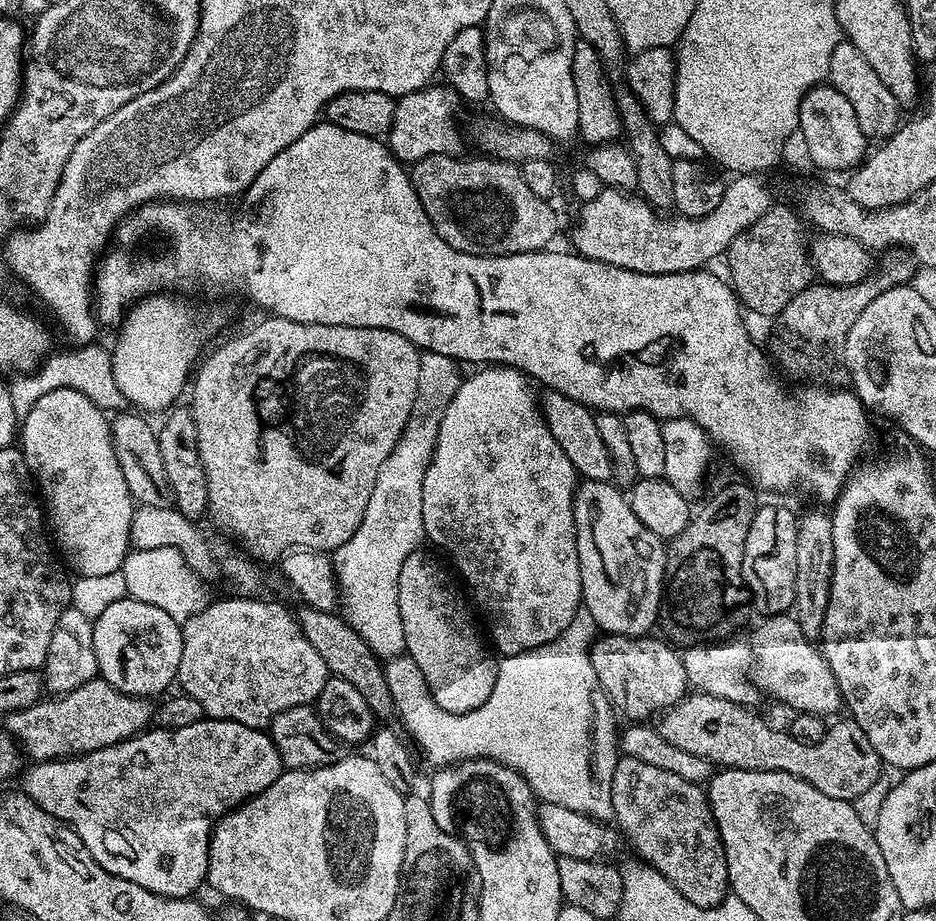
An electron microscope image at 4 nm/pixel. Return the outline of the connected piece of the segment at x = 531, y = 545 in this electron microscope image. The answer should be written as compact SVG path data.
M484 366L472 377L461 379L460 388L451 401L444 405L443 415L440 417L440 429L437 430L436 446L432 460L425 472L425 481L422 482L422 526L427 543L437 544L446 555L452 559L451 567L460 571L462 579L468 583L480 612L484 615L484 624L488 627L487 635L492 635L491 643L496 643L495 651L501 657L522 654L526 650L534 650L562 634L566 626L581 611L580 599L580 567L578 566L578 546L576 545L576 531L574 530L574 498L578 473L576 468L566 458L562 446L550 434L548 423L544 420L538 403L538 392L530 383L529 377L517 368L503 366Z

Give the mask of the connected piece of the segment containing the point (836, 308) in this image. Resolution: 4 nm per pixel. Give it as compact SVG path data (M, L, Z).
M904 248L887 249L881 256L884 257L881 260L879 257L875 271L857 284L813 282L806 290L802 290L802 294L794 294L794 298L786 302L779 314L778 323L788 332L783 332L780 328L772 332L771 359L778 365L781 373L805 376L803 379L808 382L822 382L836 367L841 367L846 338L858 314L862 314L862 310L866 310L866 306L870 306L870 302L874 302L878 294L907 285L911 281L908 279L915 274L916 268L918 269L916 257Z

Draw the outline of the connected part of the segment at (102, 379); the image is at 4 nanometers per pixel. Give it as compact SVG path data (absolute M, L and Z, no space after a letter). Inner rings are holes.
M100 342L76 346L73 349L73 352L60 352L57 356L55 354L49 355L39 368L27 374L17 375L11 381L10 391L17 417L23 418L26 414L30 414L30 406L34 406L34 402L38 402L38 398L42 398L42 394L50 394L50 390L58 390L59 388L76 388L82 394L86 394L86 398L90 398L90 402L94 402L99 408L107 409L109 407L109 349L103 348Z

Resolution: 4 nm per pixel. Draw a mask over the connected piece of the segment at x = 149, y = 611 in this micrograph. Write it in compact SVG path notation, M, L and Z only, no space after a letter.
M125 598L113 602L94 621L94 654L99 675L119 692L131 696L156 698L159 692L173 687L182 658L182 624L170 618L166 610Z

